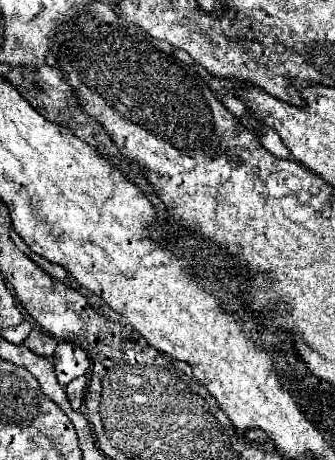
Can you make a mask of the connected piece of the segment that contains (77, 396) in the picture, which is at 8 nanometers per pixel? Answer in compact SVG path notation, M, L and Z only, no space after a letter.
M83 375L83 377L75 379L75 381L71 381L71 383L65 387L67 399L69 399L69 403L71 403L71 407L73 407L75 411L85 411L85 407L83 407L85 387L87 387L87 375Z

